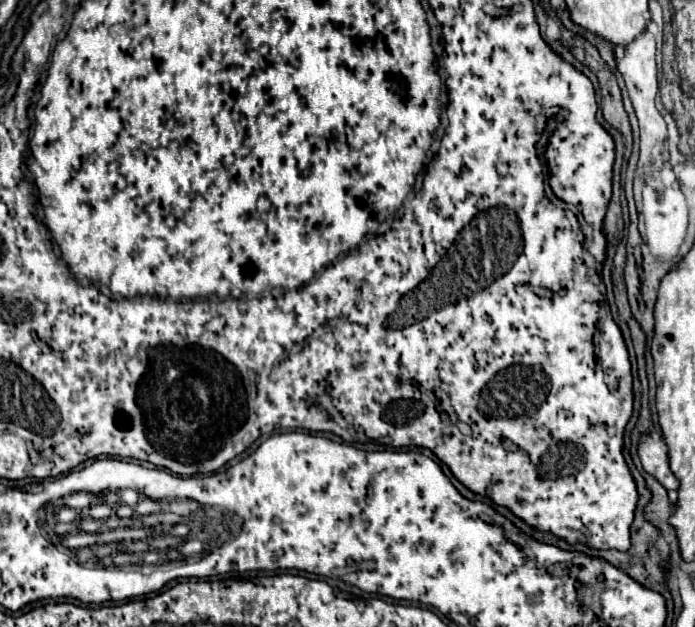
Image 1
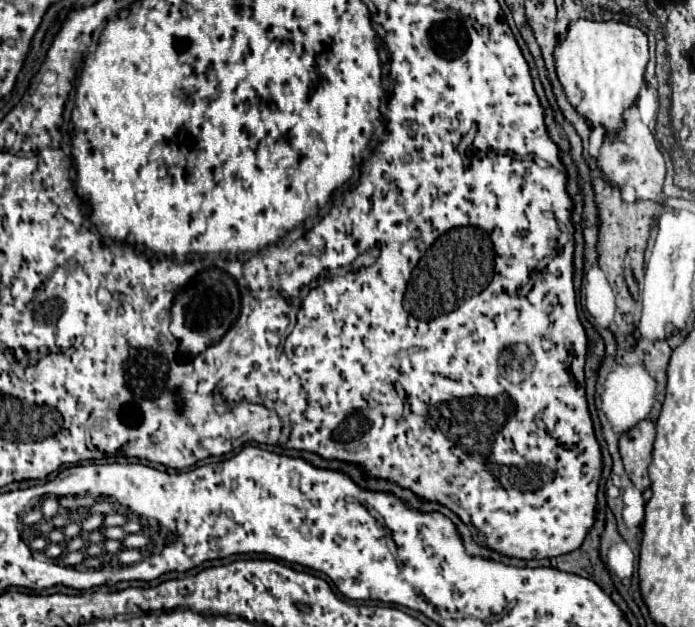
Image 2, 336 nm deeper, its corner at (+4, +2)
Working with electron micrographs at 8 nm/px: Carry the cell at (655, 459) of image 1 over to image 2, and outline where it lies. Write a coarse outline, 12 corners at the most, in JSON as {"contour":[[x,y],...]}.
{"contour":[[640,421],[620,437],[626,473],[640,491],[650,487],[654,423]]}

